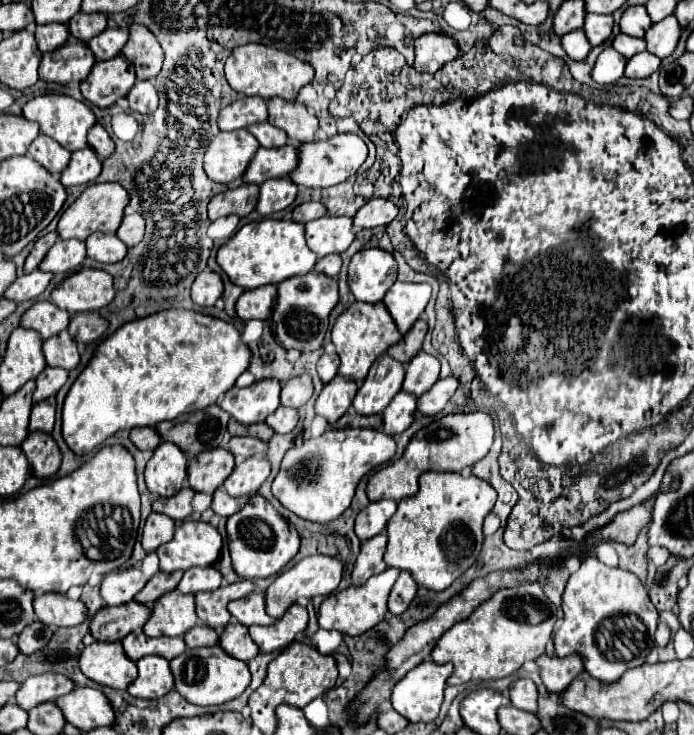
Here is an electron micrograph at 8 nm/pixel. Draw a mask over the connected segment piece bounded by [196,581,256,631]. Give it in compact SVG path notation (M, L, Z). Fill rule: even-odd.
M240 581L240 583L232 583L226 587L220 587L216 591L208 591L208 593L196 593L196 613L200 617L200 621L216 631L224 629L230 621L230 613L226 609L226 605L232 599L240 599L246 597L254 591L254 583L252 581Z

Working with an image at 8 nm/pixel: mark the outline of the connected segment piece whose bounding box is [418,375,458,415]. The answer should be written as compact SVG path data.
M452 375L436 381L436 385L432 385L428 393L418 397L418 411L422 415L438 415L454 395L456 387L458 387L458 379L454 379Z

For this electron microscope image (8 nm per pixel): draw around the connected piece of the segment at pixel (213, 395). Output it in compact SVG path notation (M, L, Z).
M168 309L130 321L108 335L96 349L90 363L72 383L62 409L62 435L76 455L86 455L120 429L154 427L182 413L204 409L224 395L248 369L250 349L242 343L232 323L186 309Z

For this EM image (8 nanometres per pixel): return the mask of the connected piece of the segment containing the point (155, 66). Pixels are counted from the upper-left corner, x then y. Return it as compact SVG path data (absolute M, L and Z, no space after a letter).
M138 23L130 25L130 39L122 47L122 55L132 61L138 79L154 79L164 59L164 51L154 33Z

